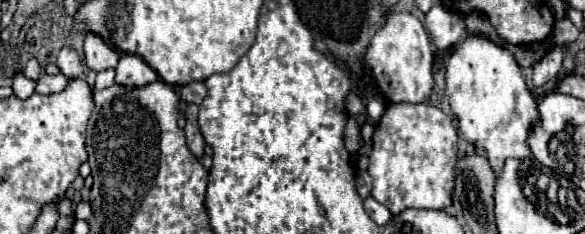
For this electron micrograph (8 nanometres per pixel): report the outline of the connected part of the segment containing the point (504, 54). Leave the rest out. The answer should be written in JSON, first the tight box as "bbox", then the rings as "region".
{"bbox":[447,35,539,175],"region":[[[467,35],[461,47],[457,47],[447,61],[447,95],[451,101],[451,109],[459,121],[459,131],[463,133],[463,139],[485,151],[485,157],[489,159],[495,175],[501,173],[505,159],[527,159],[531,155],[531,149],[527,147],[527,135],[531,127],[539,121],[537,101],[527,89],[525,79],[521,77],[521,67],[507,49],[497,47],[481,35]]]}

